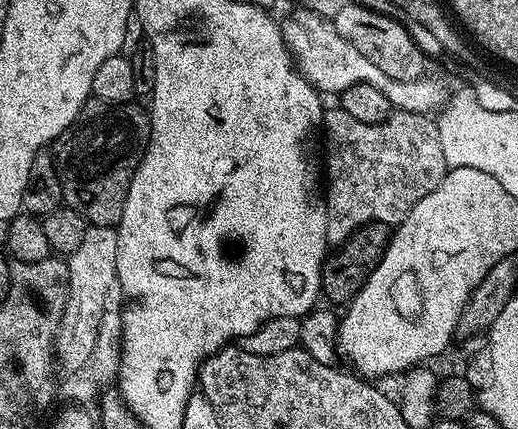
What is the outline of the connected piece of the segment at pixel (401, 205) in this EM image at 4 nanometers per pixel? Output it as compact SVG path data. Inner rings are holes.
M339 107L333 109L326 108L323 113L323 133L325 129L325 153L323 149L323 177L327 184L323 189L325 198L325 214L327 215L327 242L330 246L340 247L353 232L359 227L363 227L369 221L382 221L391 227L400 225L401 220L411 211L411 207L415 207L415 203L419 203L419 199L423 199L423 195L431 195L431 191L435 191L435 187L439 187L439 183L447 172L447 166L443 159L443 147L439 147L439 131L437 130L436 120L432 116L423 113L402 113L400 111L390 112L389 118L379 123L359 123L359 119L347 115L347 111L343 111Z

